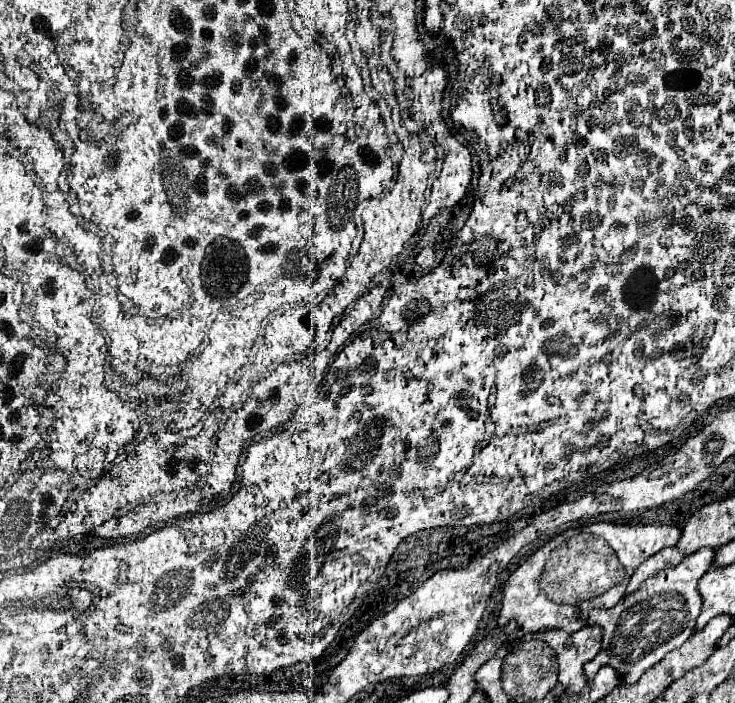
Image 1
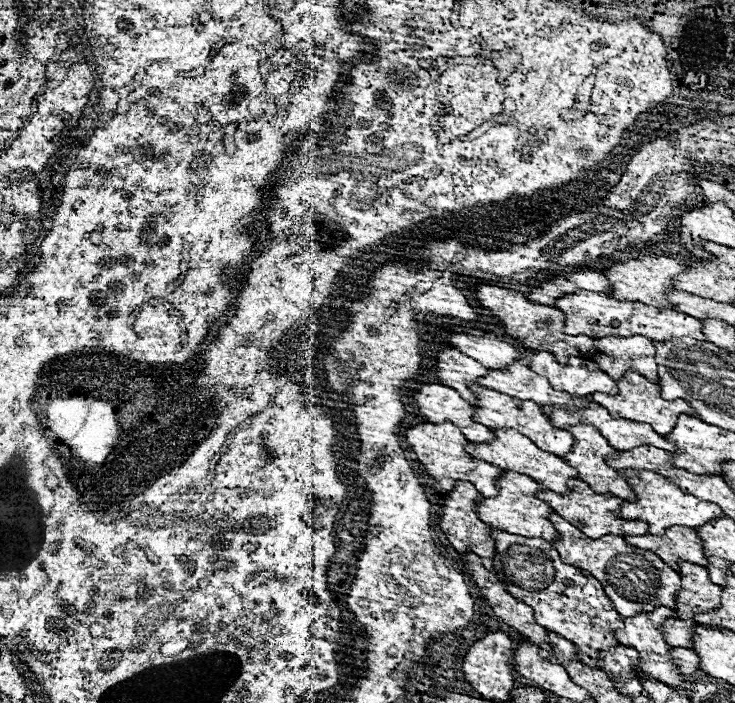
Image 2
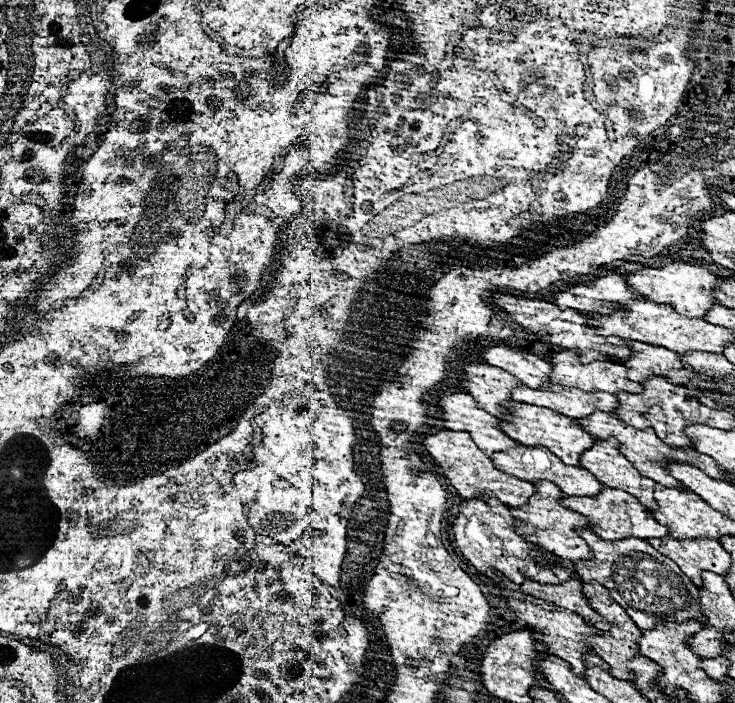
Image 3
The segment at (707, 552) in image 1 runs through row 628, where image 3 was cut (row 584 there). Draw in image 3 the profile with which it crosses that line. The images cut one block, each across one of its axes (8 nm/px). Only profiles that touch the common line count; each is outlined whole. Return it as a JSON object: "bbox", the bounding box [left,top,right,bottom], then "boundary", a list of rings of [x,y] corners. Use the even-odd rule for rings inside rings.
{"bbox":[574,530,700,628],"boundary":[[[576,530],[592,552],[590,560],[574,560],[574,568],[582,580],[596,580],[606,586],[614,600],[624,606],[626,614],[638,624],[638,628],[656,626],[656,622],[686,622],[692,618],[700,618],[698,604],[698,588],[690,582],[688,576],[670,560],[652,550],[646,540],[624,538],[624,540],[602,540],[596,538],[590,530]]]}

